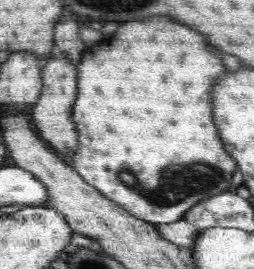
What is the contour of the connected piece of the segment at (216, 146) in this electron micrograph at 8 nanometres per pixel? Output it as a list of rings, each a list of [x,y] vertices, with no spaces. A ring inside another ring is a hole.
[[[152,17],[148,21],[130,21],[124,23],[114,33],[112,39],[104,38],[98,47],[88,48],[83,53],[82,59],[77,65],[77,96],[71,113],[79,142],[77,150],[68,159],[69,164],[92,187],[96,187],[106,198],[109,198],[132,216],[151,224],[176,222],[186,215],[194,205],[204,199],[220,195],[224,191],[230,191],[228,187],[236,185],[230,181],[237,165],[233,157],[228,155],[223,141],[218,139],[217,127],[212,123],[211,89],[216,77],[224,73],[224,67],[220,59],[212,53],[212,47],[206,43],[206,37],[188,29],[186,25],[174,23],[166,17]]]

